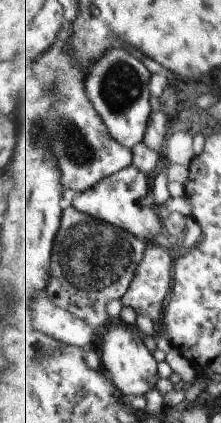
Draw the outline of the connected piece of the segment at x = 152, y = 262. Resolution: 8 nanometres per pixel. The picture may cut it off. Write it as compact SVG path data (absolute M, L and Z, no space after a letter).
M148 243L143 261L139 264L137 272L135 272L135 278L131 282L131 288L127 292L126 297L119 304L114 304L111 307L111 312L109 313L112 313L113 319L118 319L121 307L129 306L129 308L135 308L138 314L146 314L154 322L157 333L159 333L157 326L162 320L163 310L165 310L166 302L172 293L174 283L175 261L173 261L168 251L155 243Z

